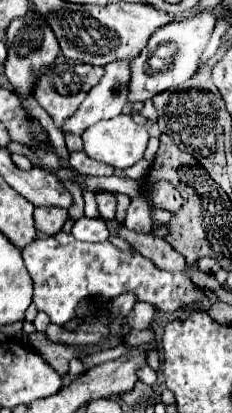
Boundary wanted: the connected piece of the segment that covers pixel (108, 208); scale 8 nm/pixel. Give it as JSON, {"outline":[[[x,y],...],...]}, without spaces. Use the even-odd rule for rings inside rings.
{"outline":[[[97,192],[95,200],[97,200],[97,206],[99,206],[101,218],[103,220],[113,220],[115,218],[115,210],[117,210],[115,196],[111,192]]]}

